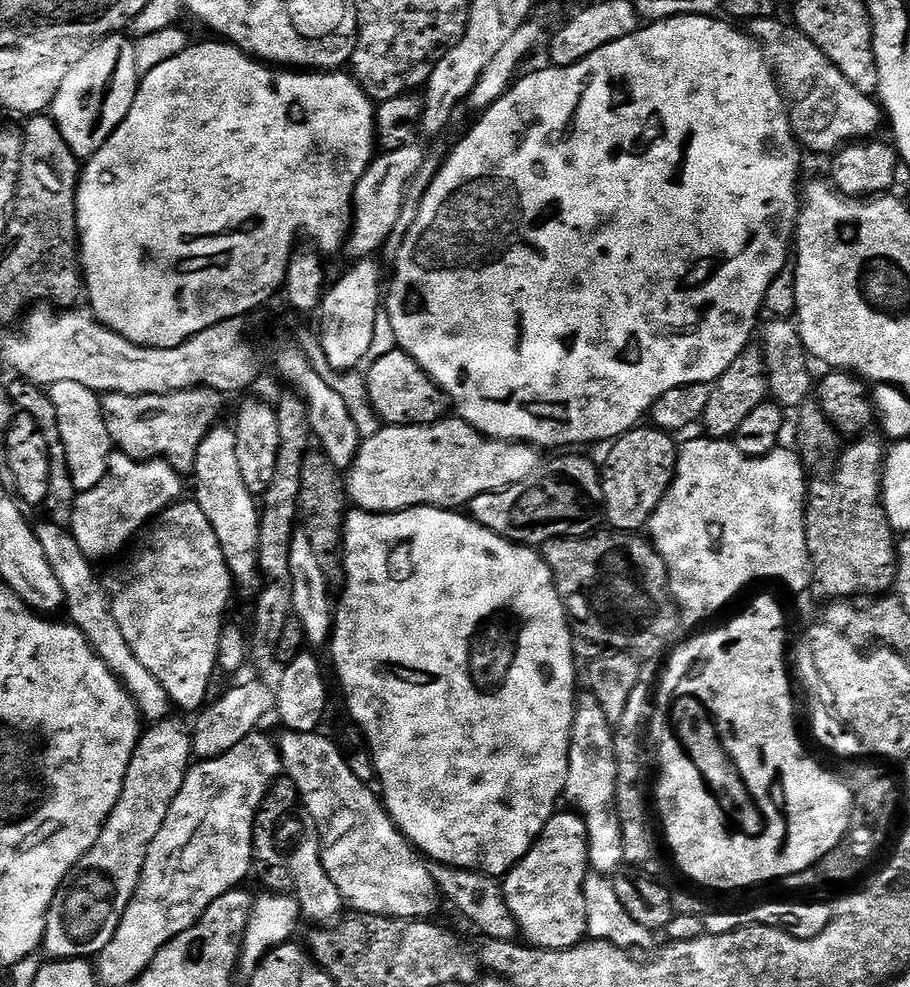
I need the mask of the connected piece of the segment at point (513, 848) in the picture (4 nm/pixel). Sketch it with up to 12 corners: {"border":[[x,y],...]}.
{"border":[[352,510],[330,649],[382,803],[503,877],[564,796],[552,571]]}

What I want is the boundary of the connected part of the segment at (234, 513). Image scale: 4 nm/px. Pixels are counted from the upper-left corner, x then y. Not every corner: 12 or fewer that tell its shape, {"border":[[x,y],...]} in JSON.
{"border":[[236,434],[202,438],[194,502],[233,581],[259,589],[257,497]]}

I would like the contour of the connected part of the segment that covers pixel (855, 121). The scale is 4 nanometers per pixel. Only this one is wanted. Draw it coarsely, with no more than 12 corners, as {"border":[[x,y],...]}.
{"border":[[754,20],[805,149],[877,135],[882,108],[809,36]]}

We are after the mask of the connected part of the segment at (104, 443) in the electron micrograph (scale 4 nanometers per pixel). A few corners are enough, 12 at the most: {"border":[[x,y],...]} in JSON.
{"border":[[50,387],[77,493],[102,482],[114,445],[101,397]]}

